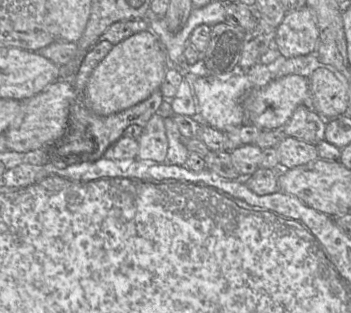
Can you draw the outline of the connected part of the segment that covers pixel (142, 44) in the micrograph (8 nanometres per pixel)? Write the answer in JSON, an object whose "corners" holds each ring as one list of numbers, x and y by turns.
{"corners":[[150,29,136,33,114,45,94,69,87,83,86,106,99,116,126,110,160,90,170,66,162,43]]}

